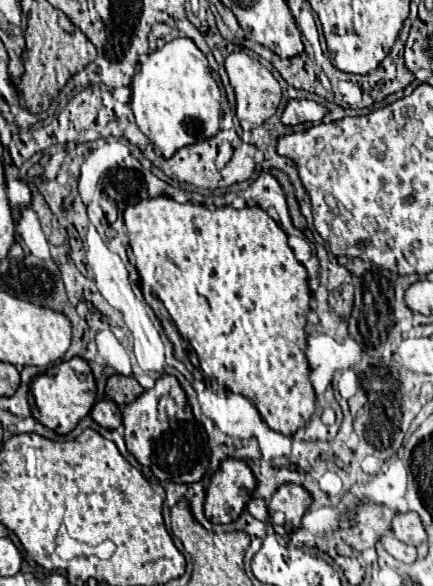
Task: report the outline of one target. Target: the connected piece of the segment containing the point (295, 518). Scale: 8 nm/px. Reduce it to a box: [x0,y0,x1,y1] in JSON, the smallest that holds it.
[268,484,312,534]

